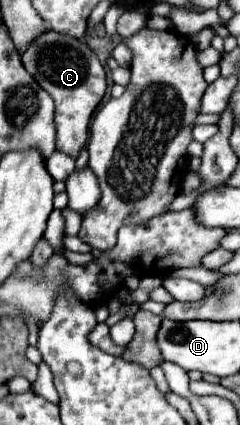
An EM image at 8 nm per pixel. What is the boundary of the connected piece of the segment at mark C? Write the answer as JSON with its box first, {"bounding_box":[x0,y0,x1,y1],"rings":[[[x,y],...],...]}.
{"bounding_box":[20,30,106,158],"rings":[[[54,30],[40,34],[24,52],[20,52],[20,60],[56,104],[56,150],[76,158],[80,148],[88,140],[88,124],[92,112],[96,110],[106,92],[104,66],[84,38],[70,38],[68,34],[58,34]]]}

